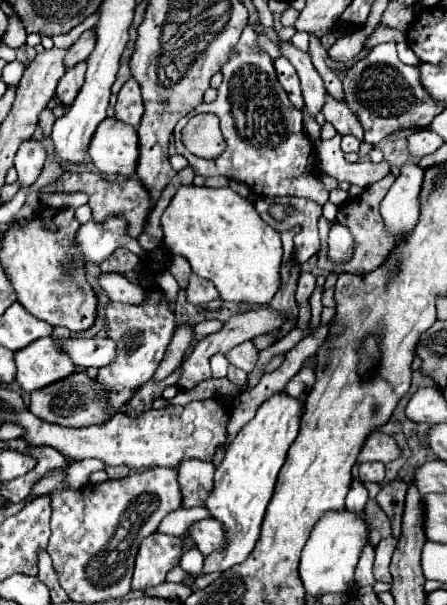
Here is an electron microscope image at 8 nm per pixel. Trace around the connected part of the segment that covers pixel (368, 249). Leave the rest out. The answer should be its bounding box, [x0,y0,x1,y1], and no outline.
[318,174,394,274]

